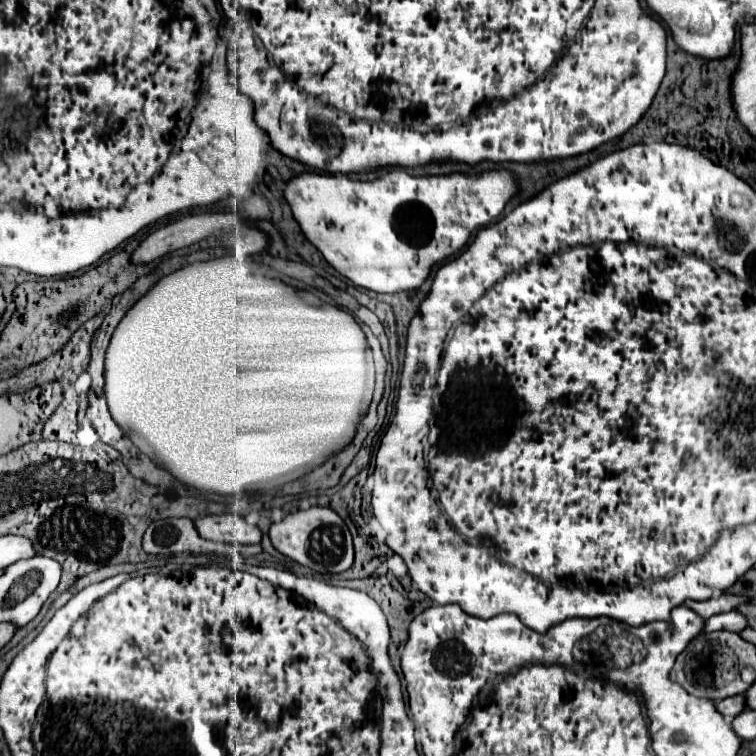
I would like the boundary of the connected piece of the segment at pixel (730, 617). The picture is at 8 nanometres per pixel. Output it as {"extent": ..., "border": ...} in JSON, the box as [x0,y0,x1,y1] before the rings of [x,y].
{"extent":[702,609,746,633],"border":[[[736,609],[728,611],[728,613],[720,613],[720,615],[714,615],[710,617],[704,627],[702,627],[702,633],[712,633],[712,631],[736,631],[740,633],[740,629],[746,627],[746,621],[744,621],[744,615],[740,615]]]}

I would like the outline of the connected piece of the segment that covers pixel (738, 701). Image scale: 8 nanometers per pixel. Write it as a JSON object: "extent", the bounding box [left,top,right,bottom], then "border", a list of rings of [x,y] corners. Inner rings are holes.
{"extent":[716,695,744,719],"border":[[[734,695],[726,697],[724,701],[716,701],[716,711],[720,711],[726,719],[736,717],[740,711],[744,711],[744,695]]]}

